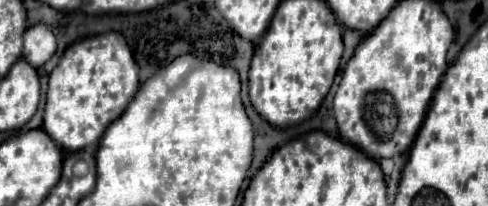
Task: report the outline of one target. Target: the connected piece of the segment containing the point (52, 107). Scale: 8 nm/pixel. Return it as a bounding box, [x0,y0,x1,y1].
[42,33,138,151]

